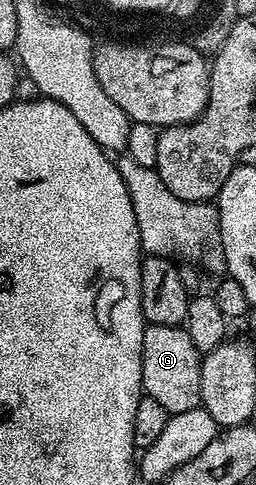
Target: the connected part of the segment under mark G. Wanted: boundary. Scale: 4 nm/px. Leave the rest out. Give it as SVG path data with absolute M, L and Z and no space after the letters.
M148 324L142 342L142 392L166 406L169 414L201 407L200 362L202 354L190 342L190 334L179 324Z

